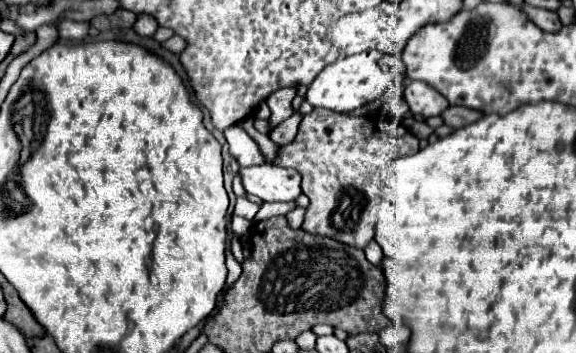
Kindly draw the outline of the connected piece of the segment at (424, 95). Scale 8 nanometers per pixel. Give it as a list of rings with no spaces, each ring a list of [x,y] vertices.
[[[409,81],[405,89],[405,101],[409,103],[411,113],[419,113],[423,117],[441,115],[441,111],[449,107],[447,99],[443,99],[443,95],[431,89],[425,81]]]

